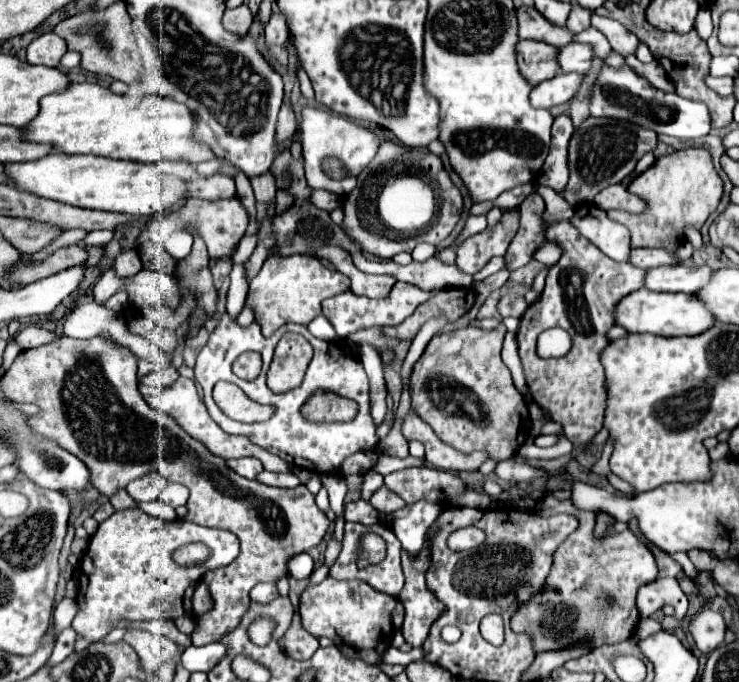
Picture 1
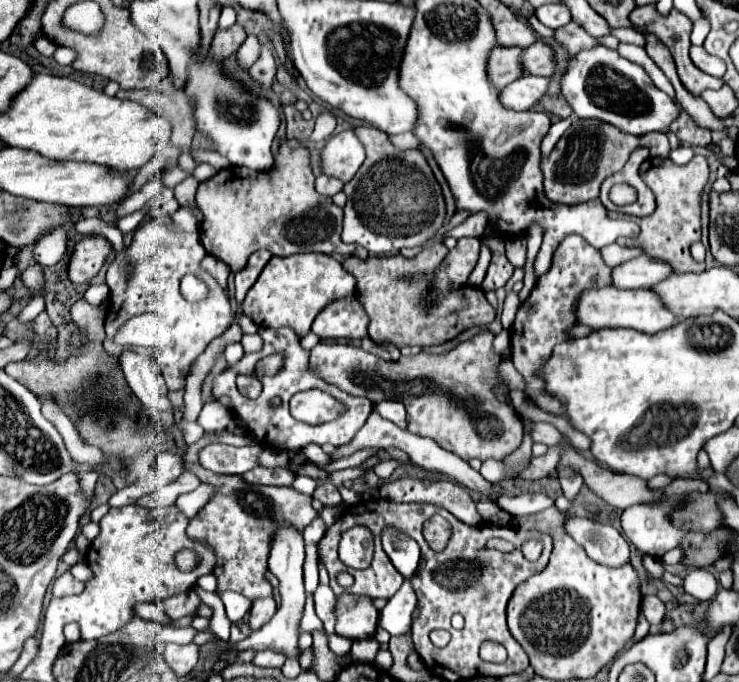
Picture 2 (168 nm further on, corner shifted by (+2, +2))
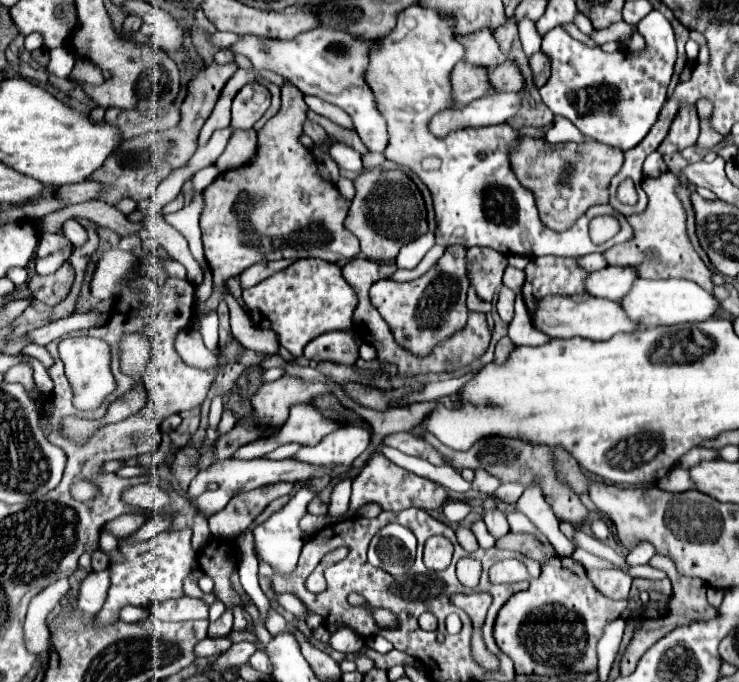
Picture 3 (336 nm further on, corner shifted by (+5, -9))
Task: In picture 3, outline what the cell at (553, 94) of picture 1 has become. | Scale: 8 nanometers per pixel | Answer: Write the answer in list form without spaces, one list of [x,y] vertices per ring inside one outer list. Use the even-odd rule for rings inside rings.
[[[492,92],[480,100],[474,100],[468,106],[458,106],[456,112],[442,112],[432,118],[432,134],[446,136],[452,128],[468,128],[468,126],[490,126],[502,124],[518,114],[522,106],[522,98],[514,92]]]

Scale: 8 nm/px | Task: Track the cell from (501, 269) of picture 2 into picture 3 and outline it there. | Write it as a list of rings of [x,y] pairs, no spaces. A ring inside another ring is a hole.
[[[474,246],[474,248],[468,248],[468,268],[470,268],[470,284],[476,286],[476,292],[482,300],[486,302],[492,302],[494,296],[498,294],[500,286],[502,286],[502,276],[504,276],[504,270],[508,266],[508,258],[504,254],[492,248],[480,248],[480,246]]]

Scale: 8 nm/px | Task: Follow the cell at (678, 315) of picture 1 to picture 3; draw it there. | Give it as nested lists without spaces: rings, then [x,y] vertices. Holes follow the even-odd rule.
[[[576,294],[576,296],[550,296],[540,304],[536,312],[532,312],[532,322],[538,330],[552,338],[592,338],[592,340],[608,340],[618,332],[638,332],[640,324],[634,322],[620,302],[612,302],[606,298],[598,298],[592,294]]]

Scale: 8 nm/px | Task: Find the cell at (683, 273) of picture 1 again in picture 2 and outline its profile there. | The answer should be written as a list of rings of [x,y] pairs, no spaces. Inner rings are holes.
[[[643,255],[613,267],[611,281],[619,289],[651,289],[651,285],[663,281],[671,273],[673,269],[667,263]]]

